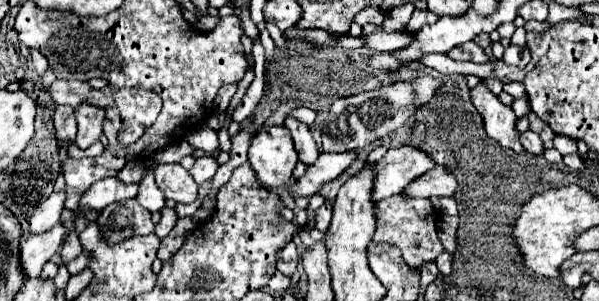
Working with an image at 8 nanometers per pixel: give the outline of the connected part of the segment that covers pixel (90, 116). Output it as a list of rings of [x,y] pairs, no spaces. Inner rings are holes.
[[[82,105],[76,109],[76,121],[78,121],[78,137],[76,137],[76,145],[80,149],[88,149],[92,143],[96,143],[100,139],[100,135],[104,133],[104,109],[100,107],[90,107],[90,105]]]

